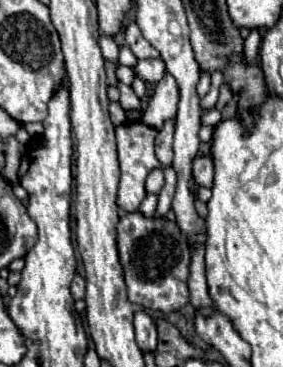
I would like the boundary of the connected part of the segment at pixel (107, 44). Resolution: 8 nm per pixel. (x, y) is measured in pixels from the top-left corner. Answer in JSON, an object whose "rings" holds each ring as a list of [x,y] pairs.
{"rings":[[[103,35],[103,37],[99,39],[99,45],[101,45],[101,51],[103,51],[103,57],[105,57],[107,61],[113,61],[113,63],[117,63],[117,53],[119,53],[119,49],[117,49],[115,41],[113,41],[111,37]]]}

